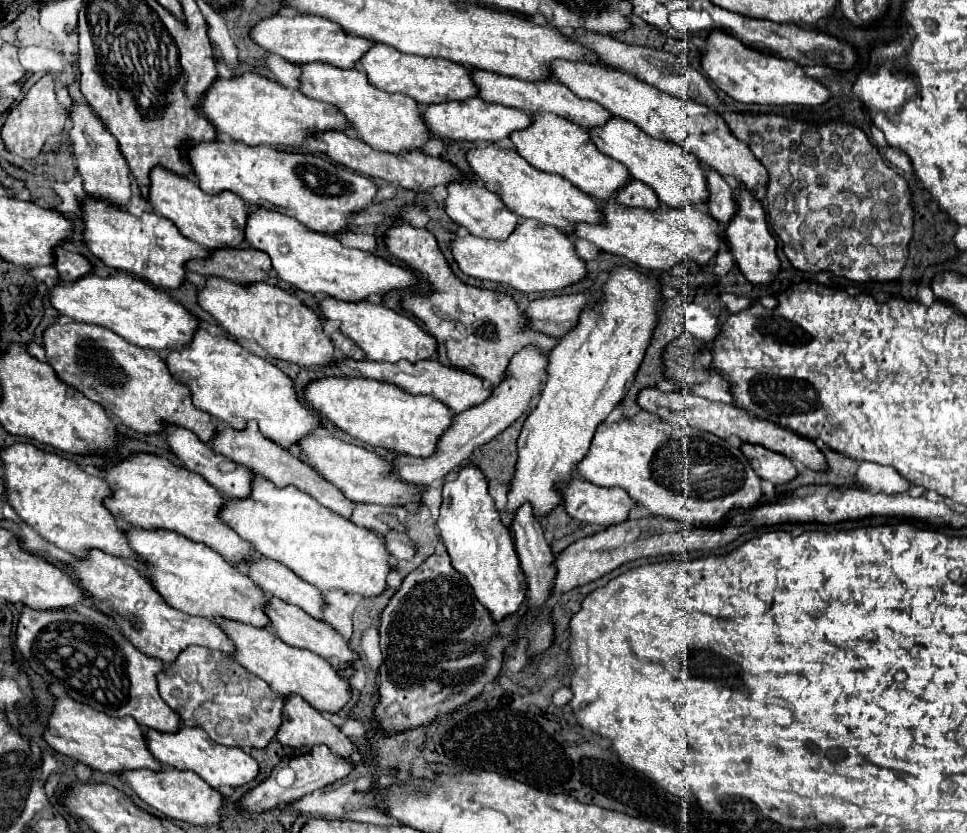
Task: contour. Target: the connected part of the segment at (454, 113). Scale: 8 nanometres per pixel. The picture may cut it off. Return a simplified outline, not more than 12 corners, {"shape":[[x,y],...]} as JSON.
{"shape":[[484,102],[430,104],[424,122],[446,140],[498,142],[528,128],[524,110]]}

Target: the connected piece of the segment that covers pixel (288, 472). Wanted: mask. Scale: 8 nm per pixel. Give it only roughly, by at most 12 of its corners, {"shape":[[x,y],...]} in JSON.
{"shape":[[220,428],[214,452],[350,520],[356,502],[266,436]]}

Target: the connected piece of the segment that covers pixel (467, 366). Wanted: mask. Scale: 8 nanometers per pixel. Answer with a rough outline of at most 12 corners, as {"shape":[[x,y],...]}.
{"shape":[[396,220],[386,246],[432,294],[402,306],[438,360],[498,386],[516,352],[548,354],[512,296],[462,284],[426,228]]}

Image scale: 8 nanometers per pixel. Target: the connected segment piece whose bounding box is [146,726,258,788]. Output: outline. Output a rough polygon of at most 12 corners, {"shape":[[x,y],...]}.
{"shape":[[202,728],[148,730],[162,764],[192,770],[212,788],[256,780],[242,748],[210,740]]}

